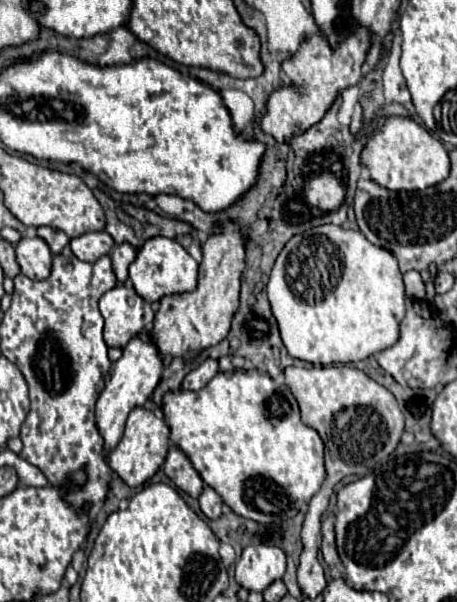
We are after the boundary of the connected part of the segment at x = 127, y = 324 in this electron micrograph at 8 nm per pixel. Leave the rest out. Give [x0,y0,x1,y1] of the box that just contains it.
[100,284,154,348]

